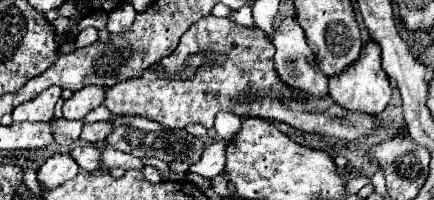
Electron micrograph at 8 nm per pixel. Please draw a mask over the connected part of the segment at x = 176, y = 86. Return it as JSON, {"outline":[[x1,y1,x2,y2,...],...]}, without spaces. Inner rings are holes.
{"outline":[[202,17,196,21,180,39,178,49,162,61,164,69,174,75,182,69,182,63,192,53,204,53,204,51,222,51,228,55,228,61,222,65,206,65,198,69,192,81,170,81,160,79,152,71,146,71,140,79,124,81,114,87,106,89,106,107,114,115,122,113,134,113,152,121,162,123,164,127,184,129,190,123,202,123,206,129,214,127,214,117,218,111,230,111,238,117,262,117,268,121,282,121,296,129,338,137,338,139,358,139,366,137,372,131,378,129,378,123,374,117,348,111,340,105,336,105,330,95,316,97,316,99,300,99,298,91,292,91,286,87,274,71,274,45,266,41,264,33,258,27,247,28,228,21,226,17]]}

